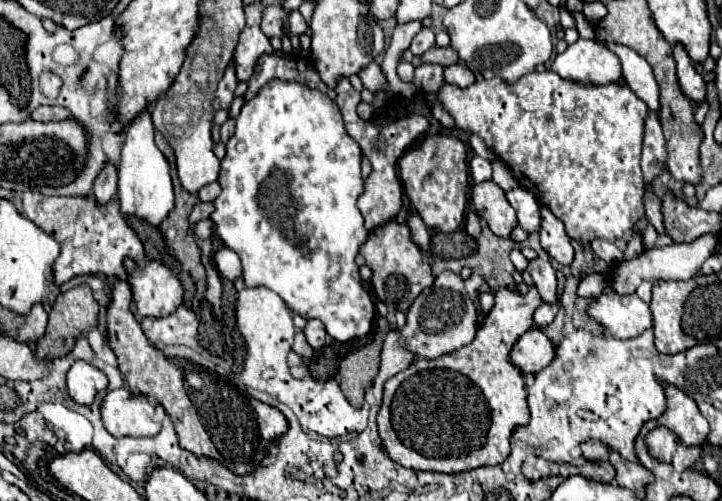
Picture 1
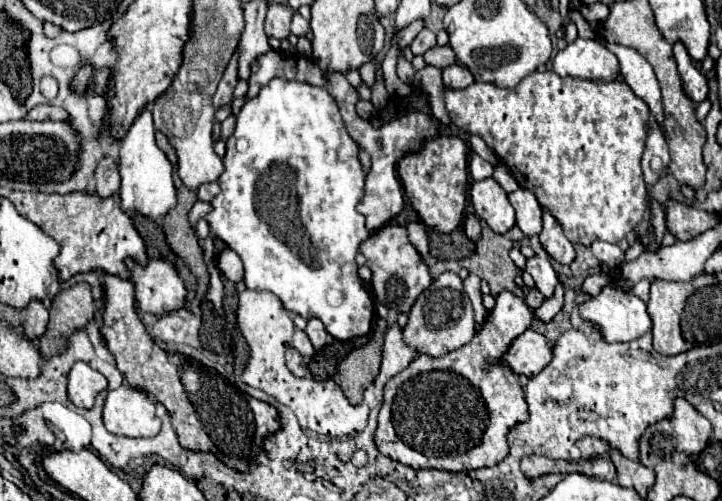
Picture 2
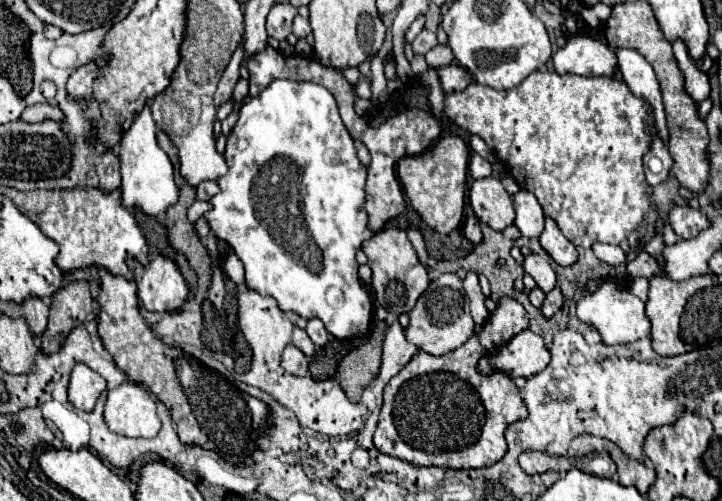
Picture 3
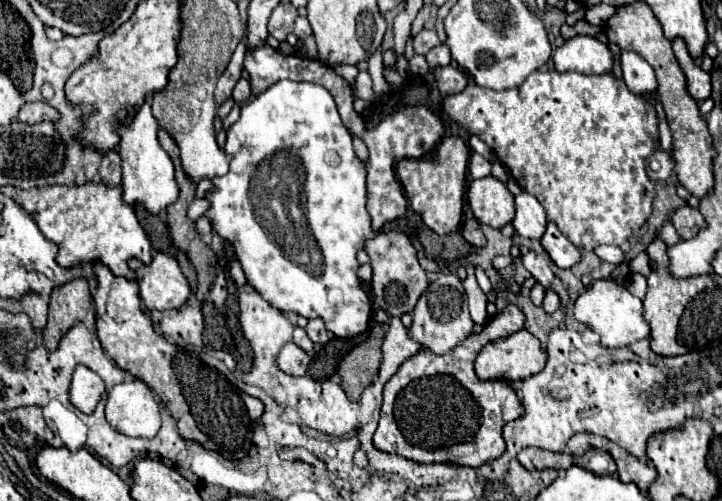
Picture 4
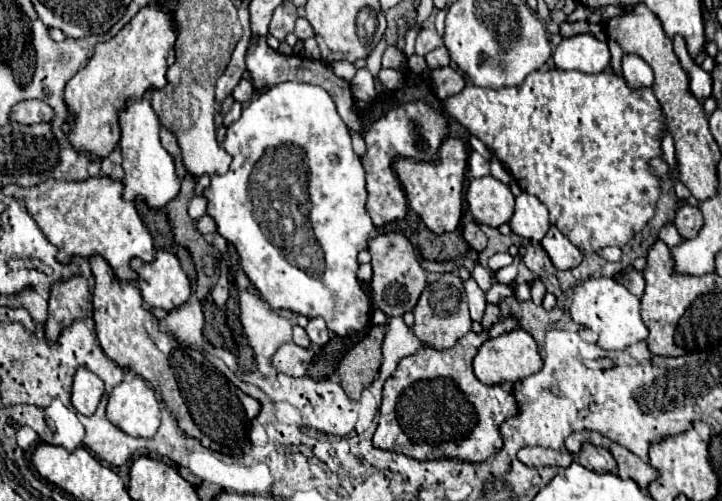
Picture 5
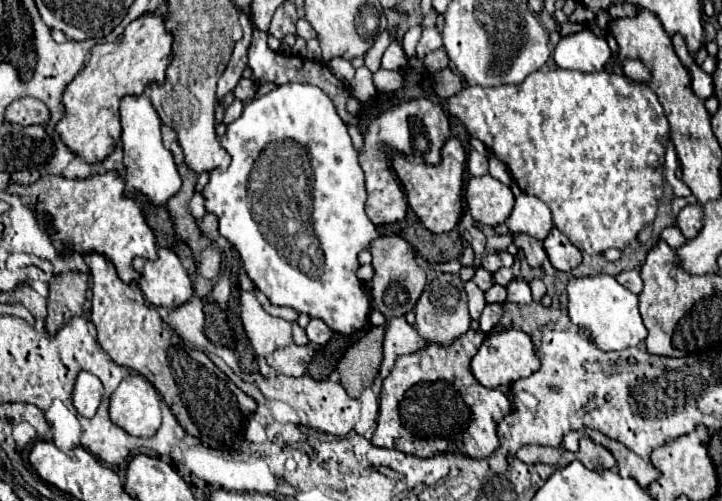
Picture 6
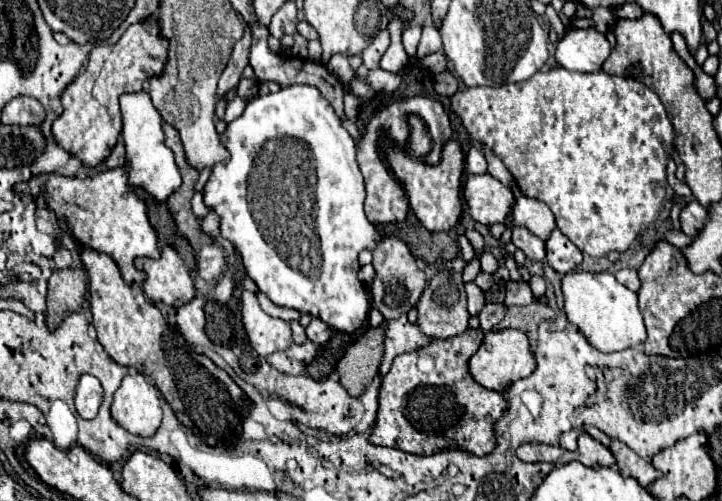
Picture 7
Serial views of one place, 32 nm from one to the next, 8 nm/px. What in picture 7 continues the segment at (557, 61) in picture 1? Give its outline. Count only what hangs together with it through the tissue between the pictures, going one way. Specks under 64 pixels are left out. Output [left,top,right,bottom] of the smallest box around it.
[556,26,610,72]

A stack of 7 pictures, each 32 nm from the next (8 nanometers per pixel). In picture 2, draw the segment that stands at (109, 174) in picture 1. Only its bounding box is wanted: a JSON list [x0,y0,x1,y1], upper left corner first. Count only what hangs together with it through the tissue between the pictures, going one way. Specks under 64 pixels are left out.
[96,156,118,196]

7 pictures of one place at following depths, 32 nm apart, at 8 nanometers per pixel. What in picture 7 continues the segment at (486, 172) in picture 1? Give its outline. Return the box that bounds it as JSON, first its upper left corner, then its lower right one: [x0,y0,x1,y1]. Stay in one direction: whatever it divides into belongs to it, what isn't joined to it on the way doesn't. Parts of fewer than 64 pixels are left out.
[466,146,486,174]

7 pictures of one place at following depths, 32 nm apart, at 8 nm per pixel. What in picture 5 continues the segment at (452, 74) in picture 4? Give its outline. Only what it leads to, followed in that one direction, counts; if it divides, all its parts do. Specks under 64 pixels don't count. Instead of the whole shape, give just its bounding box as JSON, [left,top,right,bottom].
[432,66,464,100]

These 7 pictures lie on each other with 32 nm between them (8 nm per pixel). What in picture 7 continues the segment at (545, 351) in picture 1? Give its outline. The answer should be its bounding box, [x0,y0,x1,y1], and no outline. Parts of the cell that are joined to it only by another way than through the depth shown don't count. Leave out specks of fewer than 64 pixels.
[470,328,536,390]

